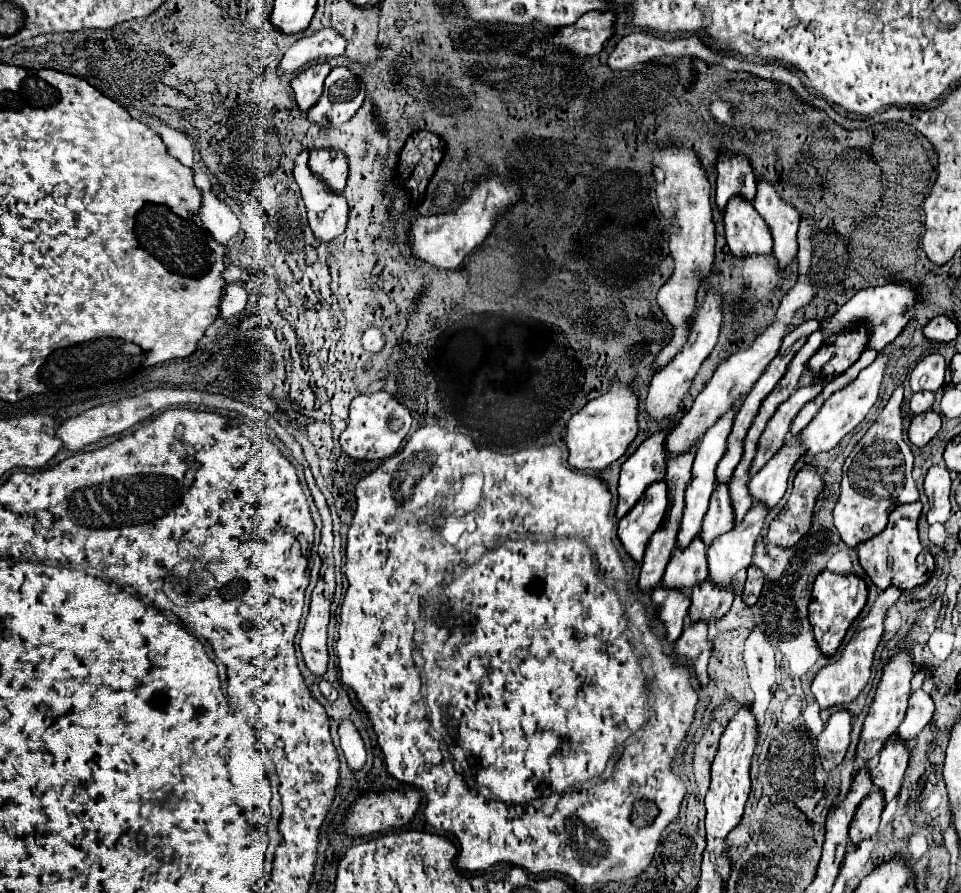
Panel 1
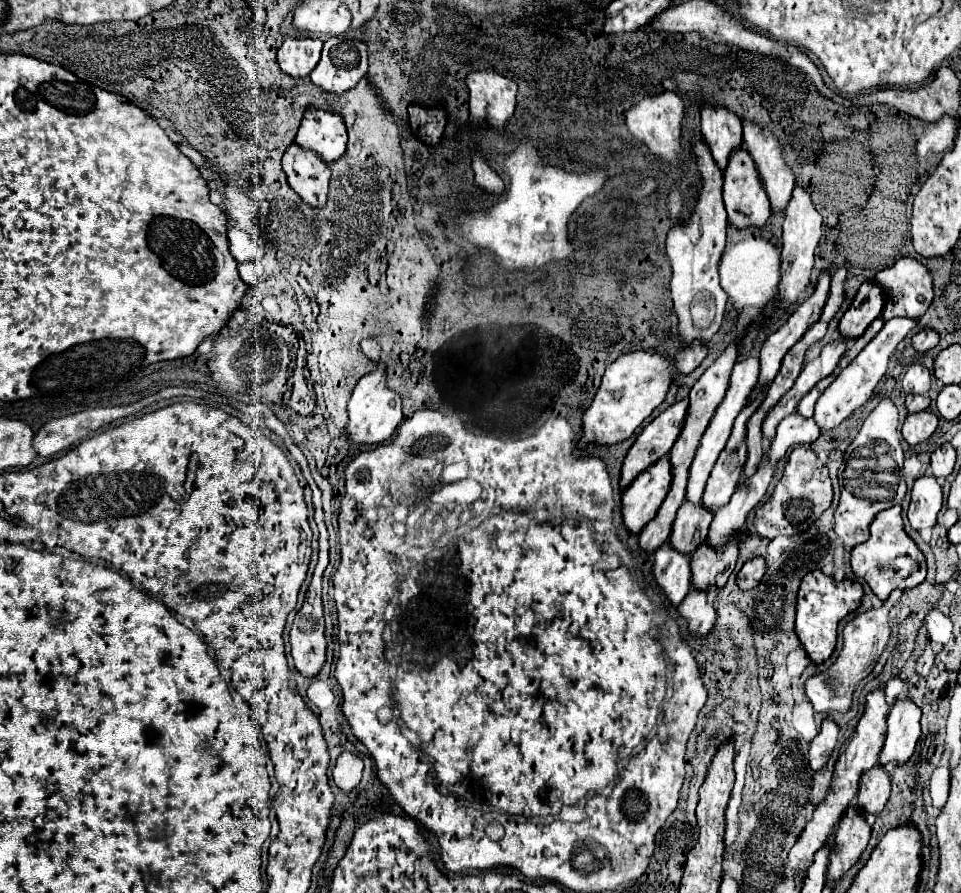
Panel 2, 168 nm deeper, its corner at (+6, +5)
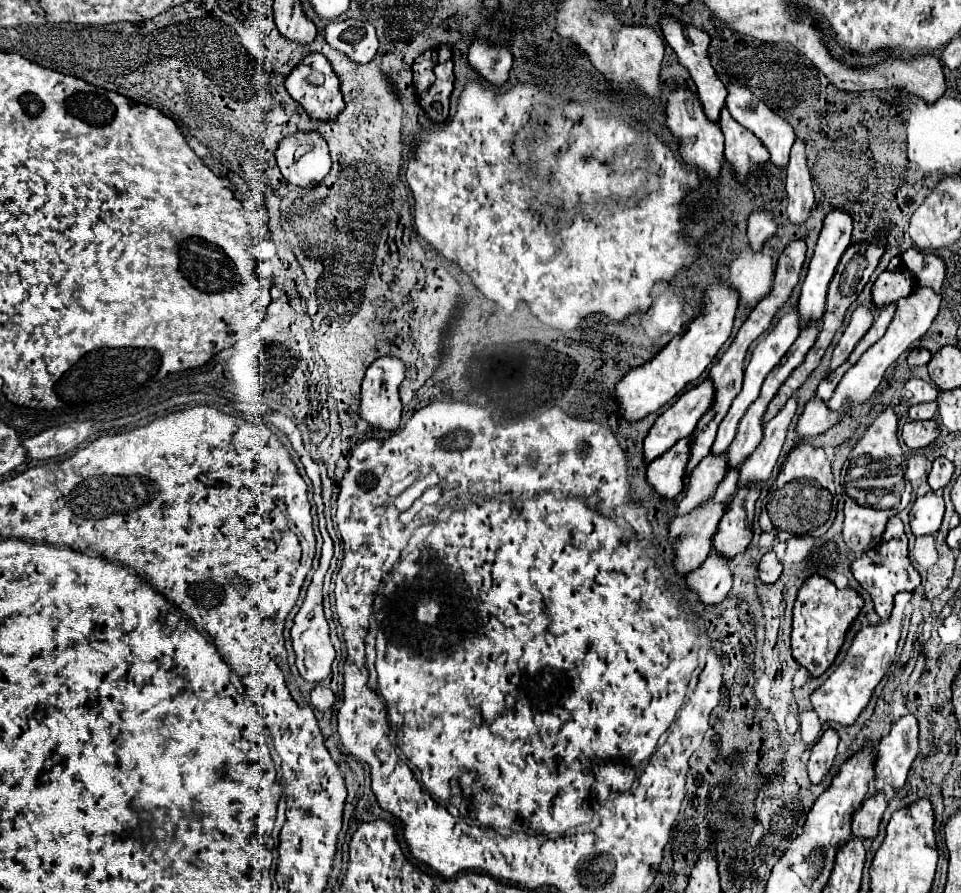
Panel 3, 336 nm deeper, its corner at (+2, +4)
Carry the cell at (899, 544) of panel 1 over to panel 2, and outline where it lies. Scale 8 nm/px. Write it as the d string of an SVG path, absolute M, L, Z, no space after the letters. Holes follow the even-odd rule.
M901 505L885 509L873 519L871 537L865 543L853 547L851 551L851 567L855 577L865 579L871 591L881 601L885 601L893 589L911 589L925 581L925 573L927 573L925 555L903 529Z

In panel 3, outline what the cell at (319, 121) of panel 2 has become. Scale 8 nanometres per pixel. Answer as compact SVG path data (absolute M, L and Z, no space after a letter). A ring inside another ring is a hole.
M307 54L297 68L291 70L291 74L285 80L285 88L291 94L293 100L297 100L311 118L315 120L333 120L335 114L339 114L343 110L343 98L341 98L341 90L339 90L339 78L335 74L335 70L331 68L329 60L319 54Z

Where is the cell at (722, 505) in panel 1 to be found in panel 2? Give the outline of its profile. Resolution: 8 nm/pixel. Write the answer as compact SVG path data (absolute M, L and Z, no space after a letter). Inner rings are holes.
M763 391L763 395L759 395L759 399L755 399L755 403L749 403L739 413L739 417L735 419L731 437L727 441L727 447L721 451L721 455L719 455L711 475L709 475L709 481L707 481L707 487L705 487L705 495L703 495L703 507L713 511L713 513L717 509L725 507L729 503L731 495L737 489L739 475L741 475L745 459L747 459L745 425L747 425L747 419L755 413L759 403L763 401L763 397L765 397L765 391Z

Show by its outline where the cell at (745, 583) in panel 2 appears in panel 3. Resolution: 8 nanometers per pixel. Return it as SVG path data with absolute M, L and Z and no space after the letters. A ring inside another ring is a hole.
M767 552L759 562L759 578L761 578L761 582L773 584L773 582L779 580L781 572L783 572L783 568L781 568L781 562L777 560L777 554Z

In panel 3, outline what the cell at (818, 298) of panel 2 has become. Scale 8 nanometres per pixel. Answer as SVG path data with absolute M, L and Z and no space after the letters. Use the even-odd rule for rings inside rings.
M833 210L831 214L825 216L823 220L823 228L813 252L813 258L809 262L807 268L807 276L801 284L801 296L799 296L799 316L801 316L801 324L803 320L811 320L811 316L815 316L815 320L821 320L823 310L825 310L825 296L827 296L827 286L835 274L835 268L839 264L839 256L843 256L843 252L847 250L849 242L851 242L851 228L853 228L853 218L847 212L841 210Z

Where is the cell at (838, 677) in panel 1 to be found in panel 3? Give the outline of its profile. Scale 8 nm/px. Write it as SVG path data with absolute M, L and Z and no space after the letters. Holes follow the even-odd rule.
M907 592L897 594L891 618L879 626L863 628L855 636L845 660L835 668L835 672L825 680L825 684L811 694L813 710L817 712L821 722L837 722L841 726L855 724L861 710L869 704L873 690L877 688L877 684L881 682L881 678L885 676L885 672L889 670L889 666L895 658L895 650L897 650L897 642L899 642L899 634L901 634L903 608L909 600L911 600L911 594L907 594Z

